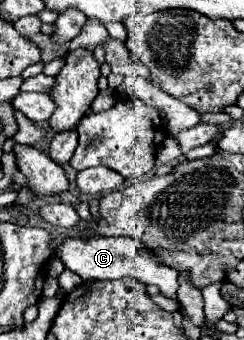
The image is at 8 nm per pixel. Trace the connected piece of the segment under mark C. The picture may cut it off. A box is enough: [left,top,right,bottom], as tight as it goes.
[51,236,179,300]

